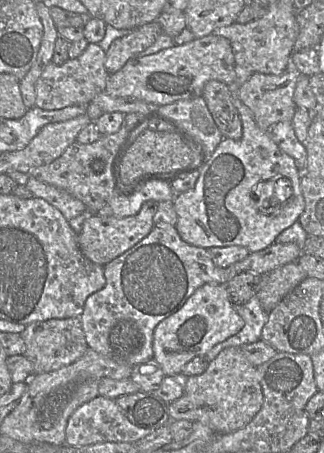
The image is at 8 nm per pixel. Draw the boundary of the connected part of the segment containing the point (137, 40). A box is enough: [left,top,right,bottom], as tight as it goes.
[104,21,163,73]

